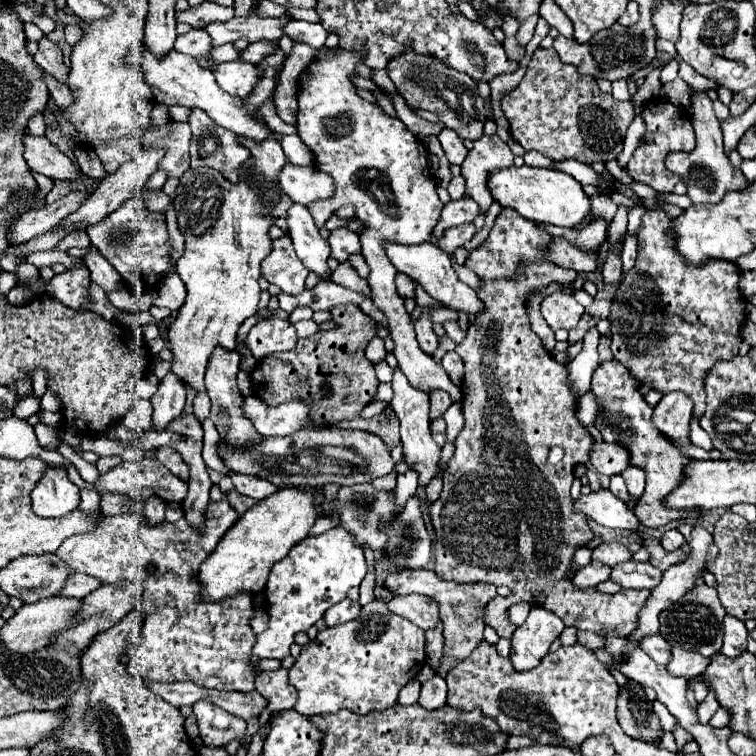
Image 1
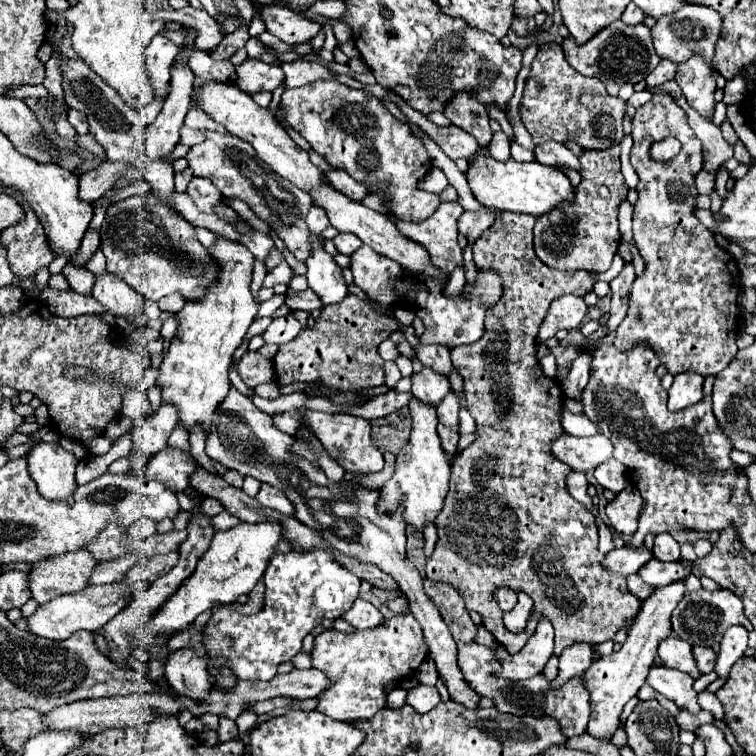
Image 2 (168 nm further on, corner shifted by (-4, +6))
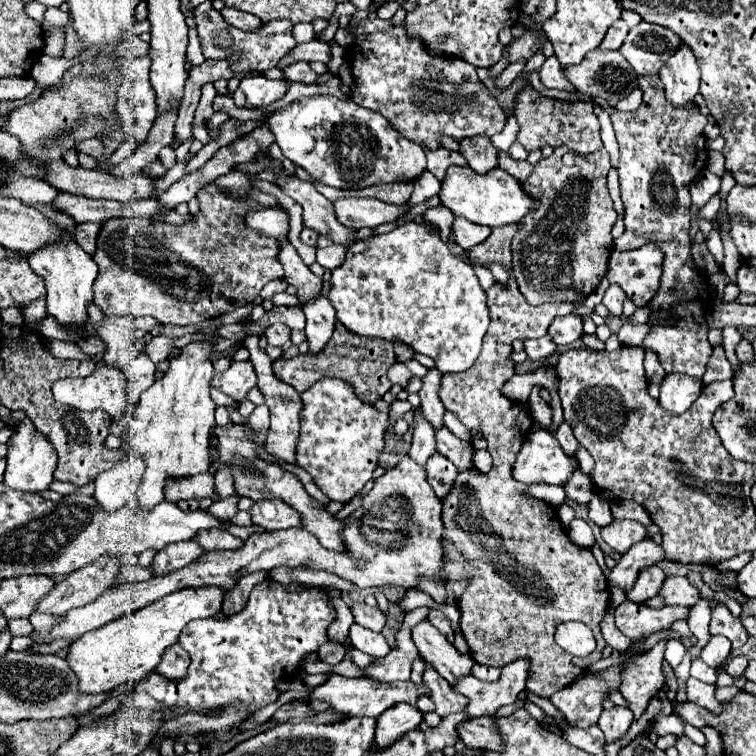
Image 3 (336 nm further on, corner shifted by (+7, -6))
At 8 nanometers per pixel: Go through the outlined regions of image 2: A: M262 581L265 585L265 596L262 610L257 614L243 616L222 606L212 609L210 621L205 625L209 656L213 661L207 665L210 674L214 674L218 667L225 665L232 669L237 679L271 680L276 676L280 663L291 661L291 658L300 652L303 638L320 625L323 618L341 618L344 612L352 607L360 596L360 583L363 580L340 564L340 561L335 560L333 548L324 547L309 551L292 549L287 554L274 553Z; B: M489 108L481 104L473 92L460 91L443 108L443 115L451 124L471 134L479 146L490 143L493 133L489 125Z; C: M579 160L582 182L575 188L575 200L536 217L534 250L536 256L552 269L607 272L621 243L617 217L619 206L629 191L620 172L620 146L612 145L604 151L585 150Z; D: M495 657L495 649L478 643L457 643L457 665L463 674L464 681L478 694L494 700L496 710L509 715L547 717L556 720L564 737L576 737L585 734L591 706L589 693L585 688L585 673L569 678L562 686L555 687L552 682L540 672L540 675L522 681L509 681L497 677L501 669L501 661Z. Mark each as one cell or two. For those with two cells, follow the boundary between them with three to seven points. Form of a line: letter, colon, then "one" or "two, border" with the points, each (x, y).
A: one
B: one
C: one
D: one

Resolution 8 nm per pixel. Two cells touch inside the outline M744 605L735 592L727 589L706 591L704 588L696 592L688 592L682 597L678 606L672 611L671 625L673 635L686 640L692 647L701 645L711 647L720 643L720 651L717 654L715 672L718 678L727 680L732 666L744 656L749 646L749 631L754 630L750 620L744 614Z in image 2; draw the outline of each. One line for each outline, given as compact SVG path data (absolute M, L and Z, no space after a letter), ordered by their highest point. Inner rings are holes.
M700 588L696 592L688 592L672 611L673 635L681 640L686 640L692 647L697 645L714 646L721 642L721 637L724 636L726 630L734 625L742 625L749 631L754 630L754 626L746 618L743 610L744 605L738 595L727 589L706 591L706 589Z
M734 625L721 637L715 672L718 678L727 680L732 666L744 656L749 646L749 630L742 625Z

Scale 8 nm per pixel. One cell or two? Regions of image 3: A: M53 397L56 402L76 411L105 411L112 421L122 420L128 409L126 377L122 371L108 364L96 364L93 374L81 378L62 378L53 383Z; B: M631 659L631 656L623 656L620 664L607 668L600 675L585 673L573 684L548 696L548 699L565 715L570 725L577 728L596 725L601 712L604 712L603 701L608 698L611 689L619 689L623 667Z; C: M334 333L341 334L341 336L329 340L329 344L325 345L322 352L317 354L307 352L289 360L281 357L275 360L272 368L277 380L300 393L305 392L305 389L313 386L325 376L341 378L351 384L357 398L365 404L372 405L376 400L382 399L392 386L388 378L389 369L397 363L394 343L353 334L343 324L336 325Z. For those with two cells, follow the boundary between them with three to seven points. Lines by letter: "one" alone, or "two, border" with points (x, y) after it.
A: one
B: one
C: one

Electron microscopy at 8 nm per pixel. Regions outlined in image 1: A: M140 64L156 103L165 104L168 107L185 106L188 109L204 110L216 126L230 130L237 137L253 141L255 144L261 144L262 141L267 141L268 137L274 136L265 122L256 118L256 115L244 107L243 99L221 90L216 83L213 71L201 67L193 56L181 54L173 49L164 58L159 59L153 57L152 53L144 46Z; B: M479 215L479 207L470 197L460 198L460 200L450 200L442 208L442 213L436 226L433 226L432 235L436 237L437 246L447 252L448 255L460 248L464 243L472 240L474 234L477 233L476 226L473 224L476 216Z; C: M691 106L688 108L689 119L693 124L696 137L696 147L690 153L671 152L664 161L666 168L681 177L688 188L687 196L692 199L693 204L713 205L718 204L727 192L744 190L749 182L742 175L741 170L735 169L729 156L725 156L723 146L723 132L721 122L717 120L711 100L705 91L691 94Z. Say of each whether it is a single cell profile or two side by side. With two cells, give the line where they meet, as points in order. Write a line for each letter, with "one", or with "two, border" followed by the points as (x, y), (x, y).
A: one
B: two, border (472, 222), (464, 222), (448, 228), (436, 240)
C: one

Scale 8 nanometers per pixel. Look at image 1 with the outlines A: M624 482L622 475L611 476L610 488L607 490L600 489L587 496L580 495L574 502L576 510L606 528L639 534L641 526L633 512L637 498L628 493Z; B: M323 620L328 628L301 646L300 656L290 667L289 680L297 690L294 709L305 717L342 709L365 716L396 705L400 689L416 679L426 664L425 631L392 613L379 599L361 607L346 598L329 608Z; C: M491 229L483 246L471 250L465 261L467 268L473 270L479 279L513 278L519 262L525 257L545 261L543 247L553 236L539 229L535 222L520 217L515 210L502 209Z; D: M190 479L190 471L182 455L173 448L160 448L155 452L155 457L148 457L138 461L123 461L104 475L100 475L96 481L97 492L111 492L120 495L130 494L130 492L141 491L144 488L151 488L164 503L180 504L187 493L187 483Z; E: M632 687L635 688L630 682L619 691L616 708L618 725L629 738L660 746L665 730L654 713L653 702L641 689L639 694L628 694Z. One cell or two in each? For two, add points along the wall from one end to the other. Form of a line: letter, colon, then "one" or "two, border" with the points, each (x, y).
A: two, border (607, 490), (609, 489), (626, 501), (632, 509)
B: two, border (361, 607), (359, 615), (354, 620), (328, 627)
C: one
D: two, border (155, 456), (157, 460), (186, 483)
E: one

